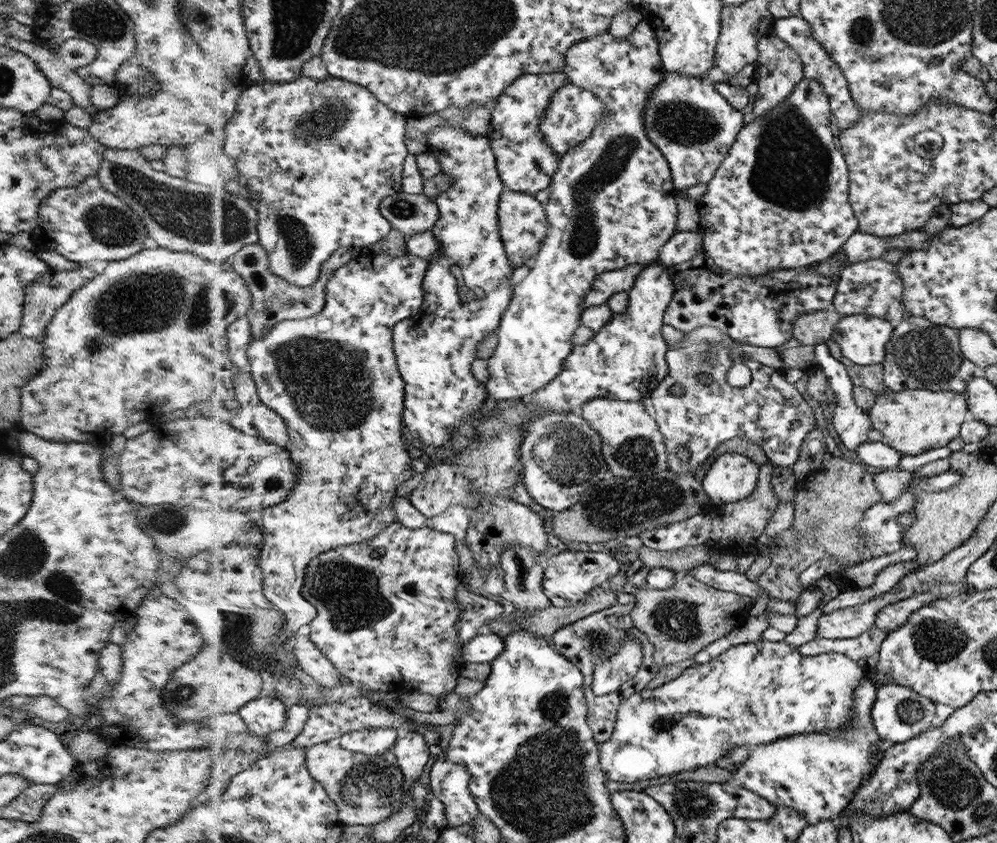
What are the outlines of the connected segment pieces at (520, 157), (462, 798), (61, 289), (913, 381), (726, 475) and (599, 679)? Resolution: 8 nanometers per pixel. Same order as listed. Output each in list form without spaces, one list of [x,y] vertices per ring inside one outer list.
[[[545,72],[519,76],[511,87],[495,99],[489,111],[491,147],[495,153],[498,171],[506,189],[536,195],[548,189],[552,177],[559,170],[559,155],[544,140],[539,124],[547,114],[552,97],[569,82],[567,73]]]
[[[447,756],[438,759],[430,773],[433,796],[446,804],[449,826],[468,824],[480,816],[475,798],[471,795],[471,773]]]
[[[79,265],[72,270],[60,270],[49,266],[48,272],[45,272],[38,280],[33,280],[24,291],[24,308],[22,324],[18,332],[32,338],[41,339],[56,312],[68,303],[72,294],[76,292],[83,284],[90,282],[95,273],[90,267]]]
[[[910,316],[895,324],[891,341],[886,346],[883,381],[892,392],[908,389],[952,391],[965,394],[967,383],[978,373],[977,366],[962,352],[959,330],[947,325],[934,325],[921,316]]]
[[[728,451],[714,456],[713,465],[702,479],[710,503],[721,506],[746,499],[757,487],[759,467],[751,457],[740,453]]]
[[[628,637],[623,640],[623,646],[618,648],[618,654],[598,660],[591,680],[592,692],[610,694],[618,691],[624,682],[634,678],[641,667],[643,644],[641,640]]]

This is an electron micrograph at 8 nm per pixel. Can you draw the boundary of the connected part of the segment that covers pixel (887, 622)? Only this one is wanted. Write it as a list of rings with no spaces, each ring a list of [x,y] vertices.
[[[936,584],[932,590],[928,589],[924,593],[918,593],[900,602],[889,604],[877,612],[875,625],[880,630],[896,630],[899,626],[906,624],[908,619],[910,619],[920,607],[934,602],[937,598],[947,597],[957,589],[961,589],[962,586],[965,586],[965,584]]]

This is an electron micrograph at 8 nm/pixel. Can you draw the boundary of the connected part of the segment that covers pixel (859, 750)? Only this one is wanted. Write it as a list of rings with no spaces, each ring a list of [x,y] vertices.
[[[865,677],[856,687],[853,718],[845,728],[805,732],[752,747],[750,756],[730,771],[734,784],[765,797],[774,806],[794,809],[809,825],[838,819],[855,799],[862,779],[874,774],[882,754],[872,717],[877,692],[875,684]]]

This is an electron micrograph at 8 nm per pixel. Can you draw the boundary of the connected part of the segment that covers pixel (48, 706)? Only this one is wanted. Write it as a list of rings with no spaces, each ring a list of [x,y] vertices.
[[[20,696],[10,698],[12,705],[19,710],[27,710],[31,716],[39,716],[48,722],[58,723],[67,720],[69,712],[51,696]]]

